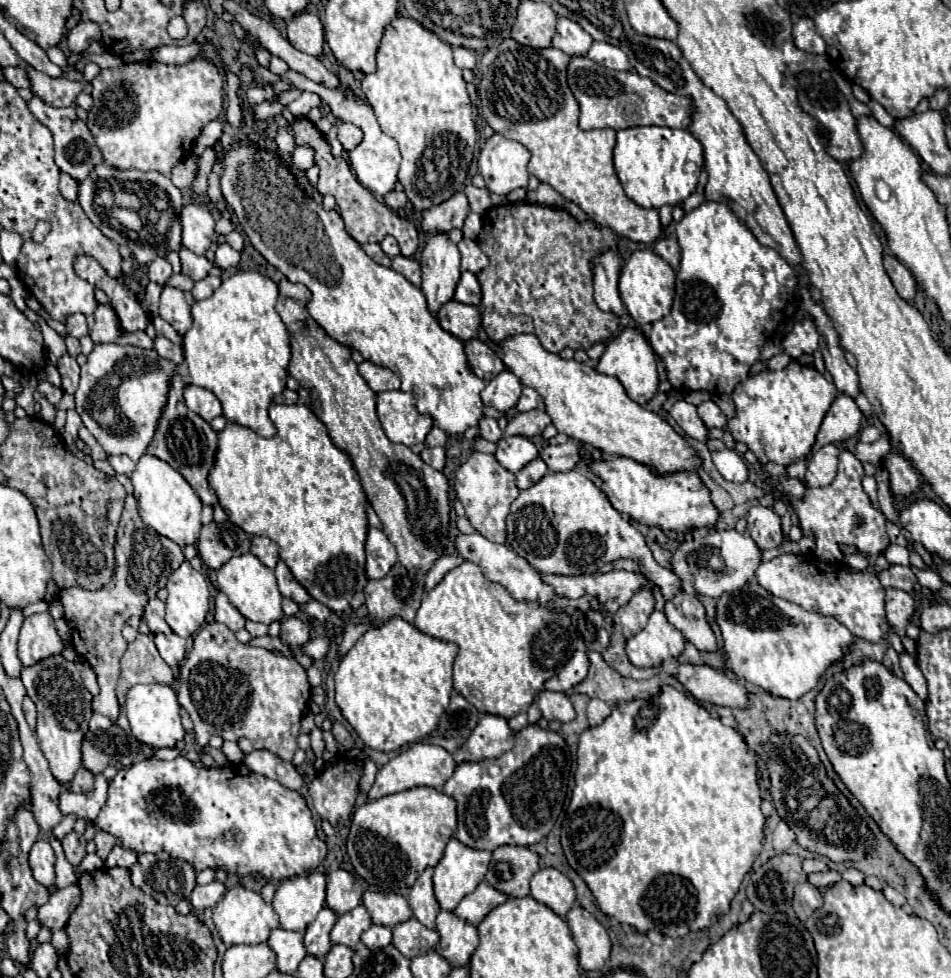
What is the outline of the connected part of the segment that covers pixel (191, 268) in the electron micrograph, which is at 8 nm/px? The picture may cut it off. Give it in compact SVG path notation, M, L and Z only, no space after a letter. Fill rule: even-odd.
M180 246L178 250L178 256L180 256L180 262L182 262L182 272L186 276L190 276L194 282L202 280L204 276L208 276L210 268L212 268L212 262L206 260L206 256L198 256L198 254L192 254L188 248Z

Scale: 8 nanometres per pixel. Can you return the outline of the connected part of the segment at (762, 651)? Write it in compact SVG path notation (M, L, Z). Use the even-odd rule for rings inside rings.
M746 584L742 590L722 594L716 604L716 624L722 634L726 670L744 682L764 688L772 696L798 700L808 694L820 676L842 660L854 636L834 618L808 612L798 604L772 596L760 584Z

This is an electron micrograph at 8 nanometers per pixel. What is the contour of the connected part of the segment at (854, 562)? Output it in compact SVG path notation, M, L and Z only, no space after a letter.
M853 553L844 556L844 563L851 569L856 571L865 571L869 564L866 557L862 553Z

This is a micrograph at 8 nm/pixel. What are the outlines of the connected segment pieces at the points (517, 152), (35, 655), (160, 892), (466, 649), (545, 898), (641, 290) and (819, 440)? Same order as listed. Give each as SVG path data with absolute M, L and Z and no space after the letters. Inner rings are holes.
M492 134L478 156L478 170L486 188L494 194L506 196L516 188L528 188L530 152L504 134Z
M50 612L34 614L24 620L18 638L18 658L22 666L32 666L32 662L60 654L62 650L64 642L56 632L56 624Z
M158 852L140 854L138 862L130 868L130 874L134 886L154 896L158 902L164 896L170 906L176 906L180 900L188 900L188 894L196 886L198 870L180 858Z
M470 562L452 568L442 582L424 596L414 624L424 634L458 644L458 654L453 663L454 690L468 698L468 702L472 702L480 712L504 718L526 712L534 696L542 690L542 684L552 678L552 674L556 674L578 650L578 634L566 612L556 612L540 602L514 600L504 586L488 582L482 576L482 570Z
M556 868L538 870L530 880L530 894L538 902L552 908L560 918L566 918L568 910L576 902L572 880Z
M650 250L632 252L632 256L624 262L624 266L620 270L620 282L618 282L620 298L622 298L628 314L638 324L652 324L652 322L664 318L672 306L674 280L676 280L676 274L664 258L660 258L658 254L654 254Z
M838 394L824 416L820 432L816 436L816 444L824 446L830 442L844 442L858 434L860 424L862 424L862 412L856 406L854 398L848 394Z

